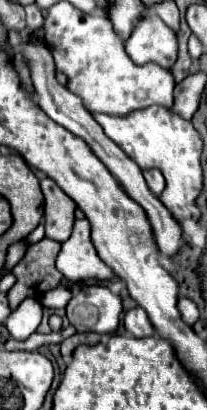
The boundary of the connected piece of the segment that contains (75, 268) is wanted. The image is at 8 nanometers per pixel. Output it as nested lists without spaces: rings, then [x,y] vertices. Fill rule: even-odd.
[[[76,220],[72,236],[62,244],[62,250],[56,258],[56,268],[68,280],[106,280],[112,276],[112,268],[108,268],[90,244],[90,224],[88,220]]]

